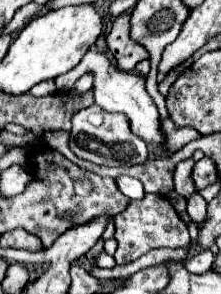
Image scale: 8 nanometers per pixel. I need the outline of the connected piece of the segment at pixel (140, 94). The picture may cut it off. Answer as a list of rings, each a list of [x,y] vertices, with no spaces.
[[[89,51],[85,53],[85,57],[81,59],[81,63],[77,67],[73,67],[69,73],[59,75],[55,79],[57,89],[71,89],[73,83],[83,75],[83,73],[93,73],[95,75],[95,83],[93,83],[93,91],[95,91],[95,103],[99,107],[103,107],[109,113],[123,113],[129,119],[129,127],[131,131],[141,137],[147,145],[165,151],[167,149],[167,137],[161,129],[161,119],[159,119],[159,111],[157,105],[153,103],[153,99],[149,97],[147,89],[145,89],[145,77],[143,75],[135,75],[135,73],[125,73],[121,69],[115,69],[113,65],[109,65],[109,59],[103,53],[95,53]]]

